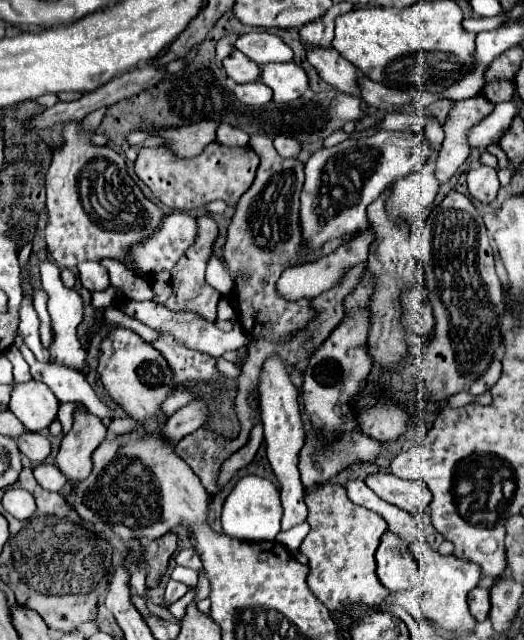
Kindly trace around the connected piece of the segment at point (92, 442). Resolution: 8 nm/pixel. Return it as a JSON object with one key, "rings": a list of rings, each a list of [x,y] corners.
{"rings":[[[77,413],[73,429],[63,437],[61,447],[53,459],[55,467],[75,487],[87,479],[93,469],[91,455],[107,437],[107,427],[91,413]]]}

